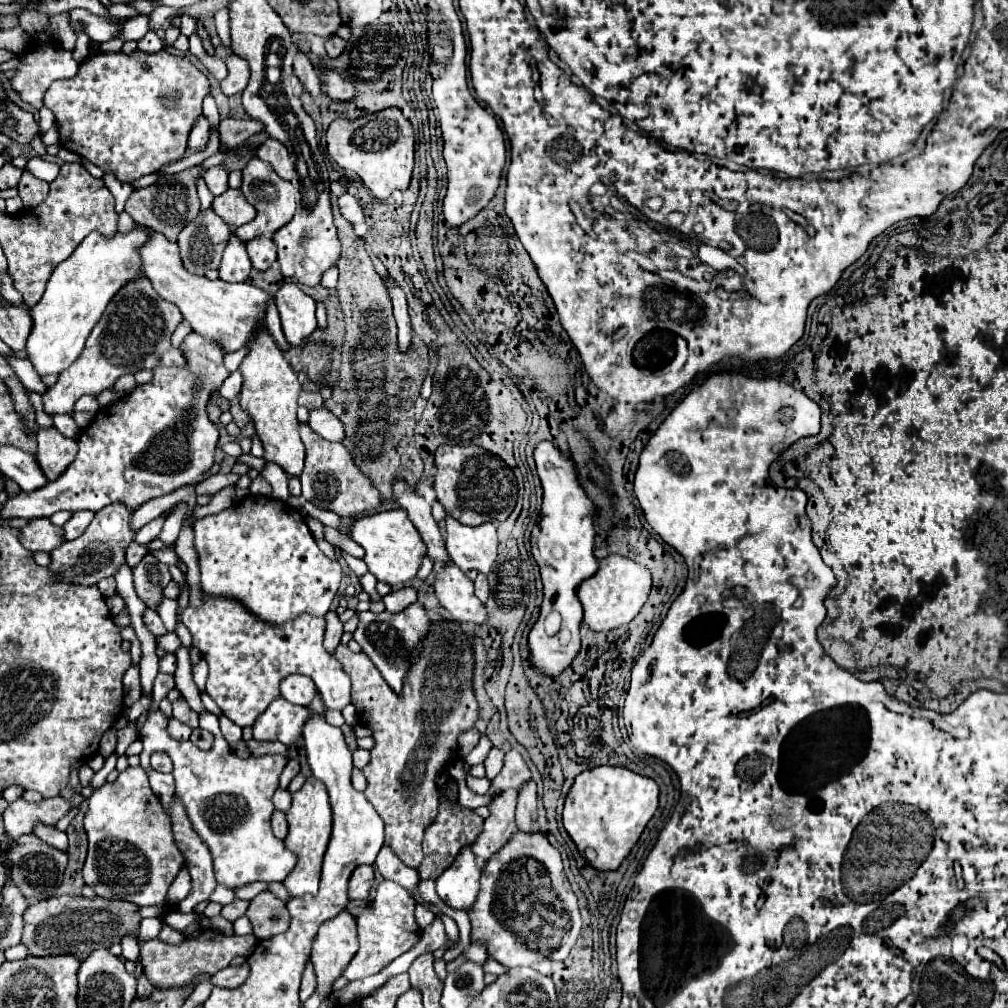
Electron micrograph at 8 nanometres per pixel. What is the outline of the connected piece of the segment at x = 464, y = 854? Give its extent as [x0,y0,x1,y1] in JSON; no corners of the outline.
[437,845,481,909]

